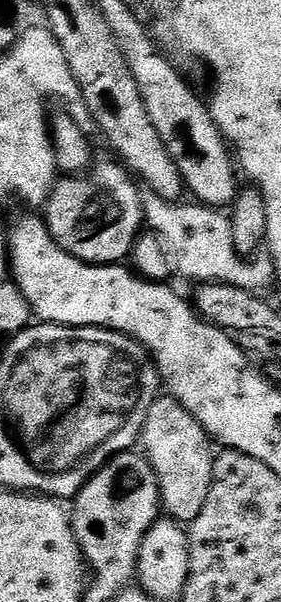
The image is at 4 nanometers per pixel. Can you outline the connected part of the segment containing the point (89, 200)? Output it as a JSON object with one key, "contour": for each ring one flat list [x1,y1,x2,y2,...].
{"contour":[[96,160,80,174,56,180,45,202,45,220,51,238,66,253,89,265,118,265,126,262,145,225,139,199,140,188,132,174,118,160,110,160]]}

